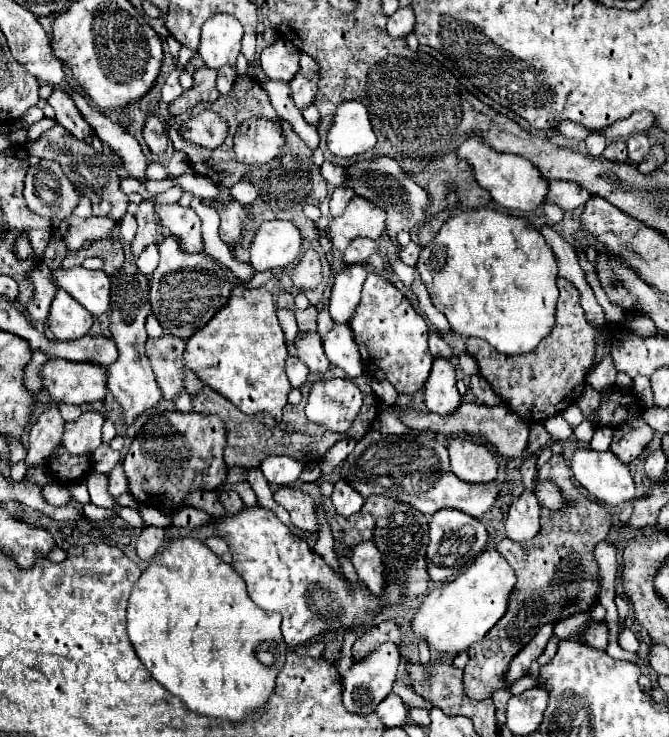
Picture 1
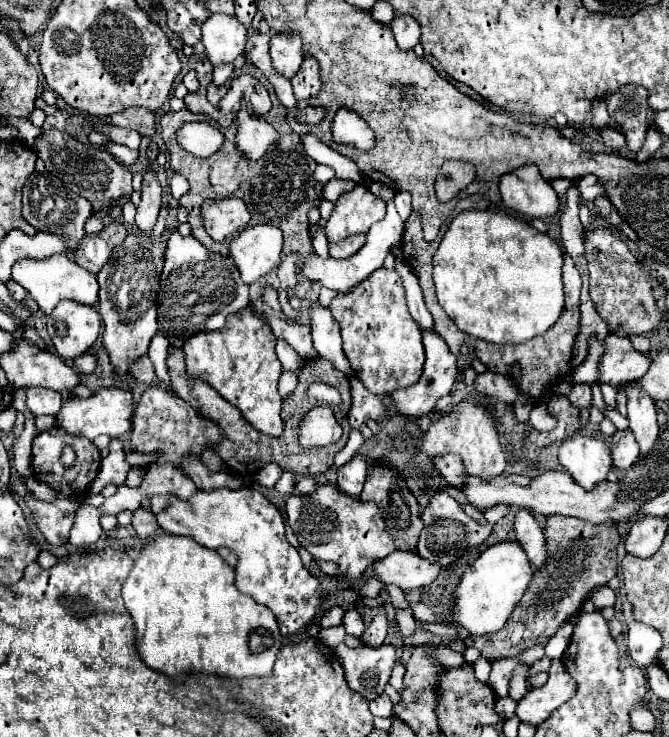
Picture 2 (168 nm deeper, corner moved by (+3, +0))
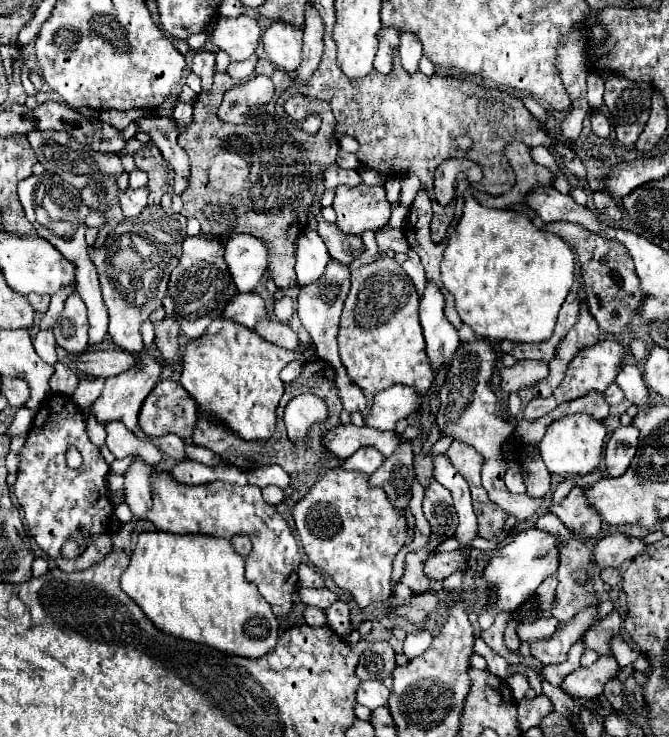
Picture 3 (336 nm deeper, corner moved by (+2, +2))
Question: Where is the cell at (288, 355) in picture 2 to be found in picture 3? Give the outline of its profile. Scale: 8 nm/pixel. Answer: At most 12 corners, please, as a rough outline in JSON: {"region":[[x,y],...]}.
{"region":[[262,321],[256,331],[288,351],[298,347],[298,335],[280,321]]}

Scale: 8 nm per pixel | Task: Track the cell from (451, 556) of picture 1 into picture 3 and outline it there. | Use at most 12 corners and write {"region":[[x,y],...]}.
{"region":[[432,481],[424,495],[430,531],[452,537],[452,493]]}

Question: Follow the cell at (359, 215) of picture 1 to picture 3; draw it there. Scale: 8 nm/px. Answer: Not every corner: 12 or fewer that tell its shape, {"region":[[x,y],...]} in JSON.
{"region":[[384,187],[336,189],[336,225],[362,235],[390,219]]}

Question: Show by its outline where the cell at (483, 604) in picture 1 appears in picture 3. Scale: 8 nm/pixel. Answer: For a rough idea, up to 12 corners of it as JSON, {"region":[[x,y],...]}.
{"region":[[516,533],[482,571],[490,597],[478,611],[490,629],[558,569],[552,535]]}

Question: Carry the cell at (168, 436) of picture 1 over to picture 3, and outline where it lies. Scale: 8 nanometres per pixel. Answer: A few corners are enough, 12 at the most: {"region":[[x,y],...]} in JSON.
{"region":[[158,381],[138,421],[150,439],[188,439],[196,401],[178,381]]}

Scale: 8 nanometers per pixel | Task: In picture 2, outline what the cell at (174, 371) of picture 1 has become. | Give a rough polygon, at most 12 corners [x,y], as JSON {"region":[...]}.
{"region":[[147,355],[129,367],[131,377],[147,385],[157,383]]}

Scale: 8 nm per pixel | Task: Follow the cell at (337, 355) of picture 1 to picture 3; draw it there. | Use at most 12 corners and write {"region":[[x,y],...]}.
{"region":[[338,261],[298,293],[316,353],[340,369],[338,329],[350,273]]}

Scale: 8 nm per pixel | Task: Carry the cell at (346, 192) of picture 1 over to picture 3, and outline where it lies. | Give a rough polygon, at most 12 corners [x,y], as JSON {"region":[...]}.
{"region":[[332,165],[324,171],[324,187],[356,187],[358,171]]}

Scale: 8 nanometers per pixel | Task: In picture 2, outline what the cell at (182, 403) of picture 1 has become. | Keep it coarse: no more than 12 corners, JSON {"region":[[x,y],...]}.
{"region":[[157,333],[147,355],[158,379],[169,386],[169,339]]}

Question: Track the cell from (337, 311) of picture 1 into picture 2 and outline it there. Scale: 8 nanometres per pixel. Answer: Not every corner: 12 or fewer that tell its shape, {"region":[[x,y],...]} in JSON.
{"region":[[393,200],[347,259],[311,253],[301,275],[339,293],[351,291],[403,237]]}

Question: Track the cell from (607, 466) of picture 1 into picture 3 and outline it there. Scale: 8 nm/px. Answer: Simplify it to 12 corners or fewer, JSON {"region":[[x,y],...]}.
{"region":[[588,415],[548,427],[540,453],[552,475],[588,475],[606,429]]}

